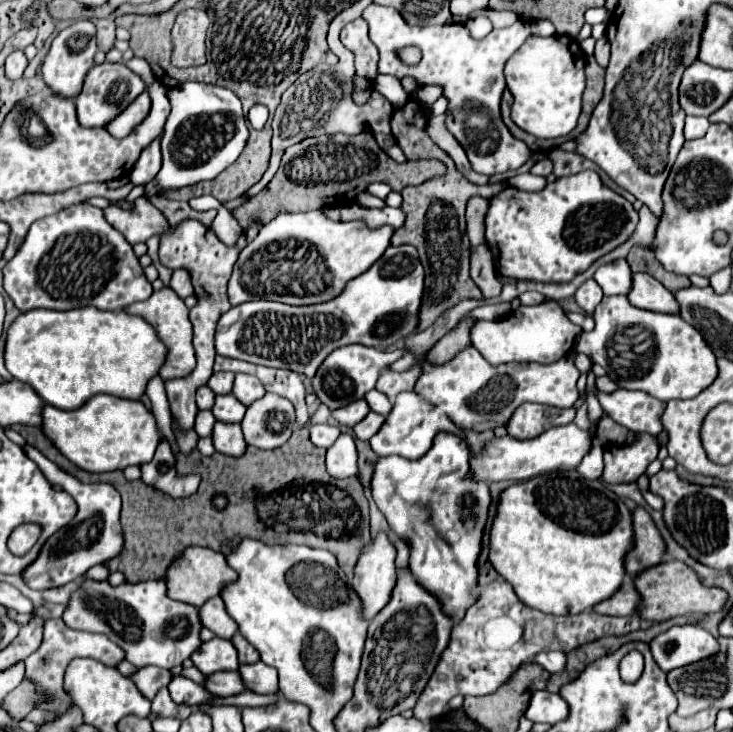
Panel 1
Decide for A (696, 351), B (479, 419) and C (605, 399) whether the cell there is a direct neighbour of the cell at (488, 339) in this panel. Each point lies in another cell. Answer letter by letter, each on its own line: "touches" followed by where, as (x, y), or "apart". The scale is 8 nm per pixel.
A: touches (575, 340)
B: touches (517, 361)
C: apart

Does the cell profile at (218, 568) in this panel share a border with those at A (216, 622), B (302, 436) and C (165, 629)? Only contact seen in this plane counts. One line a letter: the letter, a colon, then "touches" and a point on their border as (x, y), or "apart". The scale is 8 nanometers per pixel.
A: touches (206, 600)
B: touches (185, 549)
C: touches (177, 600)

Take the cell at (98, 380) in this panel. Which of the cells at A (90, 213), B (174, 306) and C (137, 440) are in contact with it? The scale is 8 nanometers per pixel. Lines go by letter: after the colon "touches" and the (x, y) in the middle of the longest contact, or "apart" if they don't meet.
A: touches (72, 308)
B: touches (154, 330)
C: touches (90, 398)

